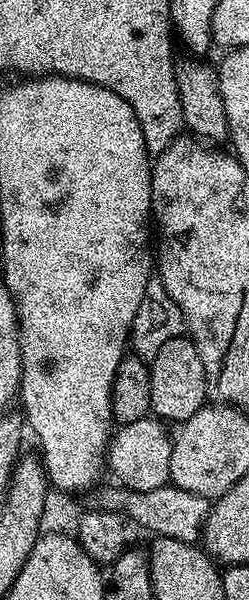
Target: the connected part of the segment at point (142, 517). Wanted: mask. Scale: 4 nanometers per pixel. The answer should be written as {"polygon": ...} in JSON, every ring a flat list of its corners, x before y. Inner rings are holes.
{"polygon":[[172,483,146,493,135,493,124,487,105,488,101,487,96,490,97,498,91,503,94,510,120,513,128,518,134,526,136,526,135,524,142,525,143,528,150,529,157,537,170,537,193,543,202,536,205,519,211,508,210,498,191,495,191,491,178,489]]}

